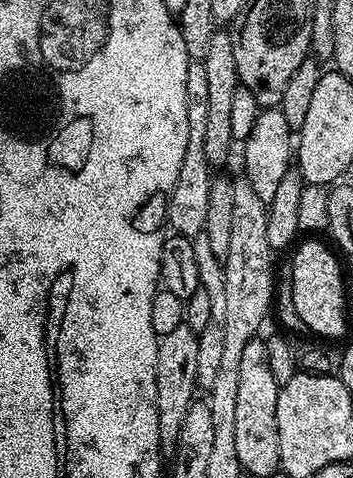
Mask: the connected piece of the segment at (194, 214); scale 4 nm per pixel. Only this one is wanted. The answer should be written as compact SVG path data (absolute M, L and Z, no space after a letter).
M189 60L186 71L186 99L188 100L188 122L190 123L190 135L186 143L186 155L182 159L182 171L178 171L178 183L174 183L174 191L168 194L167 224L173 234L182 237L196 237L204 232L206 223L206 211L210 208L210 183L214 173L206 159L204 144L206 143L206 67L202 61Z

